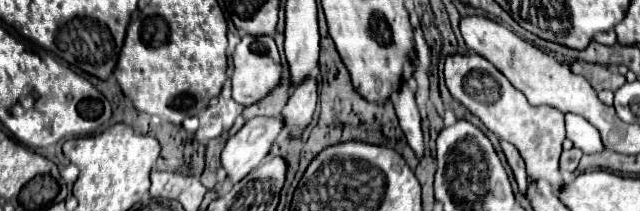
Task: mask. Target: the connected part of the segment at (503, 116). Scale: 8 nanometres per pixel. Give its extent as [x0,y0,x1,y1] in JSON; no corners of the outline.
[445,53,565,190]

